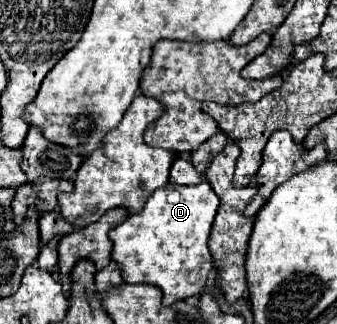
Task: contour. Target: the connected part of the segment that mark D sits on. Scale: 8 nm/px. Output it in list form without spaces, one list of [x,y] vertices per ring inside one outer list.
[[[207,180],[195,186],[163,186],[147,200],[145,208],[139,214],[129,216],[123,224],[109,232],[113,242],[111,260],[119,266],[119,272],[127,284],[153,284],[163,290],[163,304],[171,306],[177,300],[199,294],[213,270],[213,258],[207,248],[207,238],[213,226],[213,218],[219,208],[219,198],[213,194],[213,188]]]

